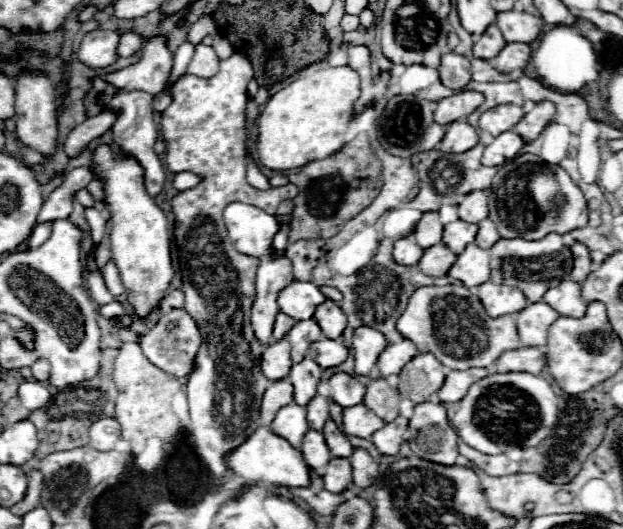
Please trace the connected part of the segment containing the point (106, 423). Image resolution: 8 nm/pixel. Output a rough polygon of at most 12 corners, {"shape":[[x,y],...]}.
{"shape":[[101,418],[89,430],[89,446],[113,450],[121,438],[115,418]]}

